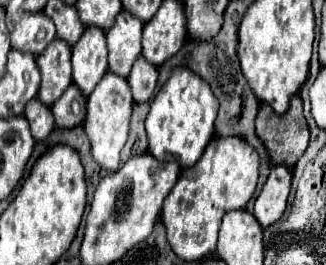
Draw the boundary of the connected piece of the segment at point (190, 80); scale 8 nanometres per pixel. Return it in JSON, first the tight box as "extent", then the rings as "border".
{"extent":[146,68,218,168],"border":[[[174,68],[162,90],[156,94],[146,118],[148,152],[158,160],[180,158],[182,168],[194,166],[214,136],[216,112],[218,100],[214,100],[210,84],[206,84],[206,80],[198,80],[198,76],[194,76],[194,72],[186,72],[186,68]]]}

